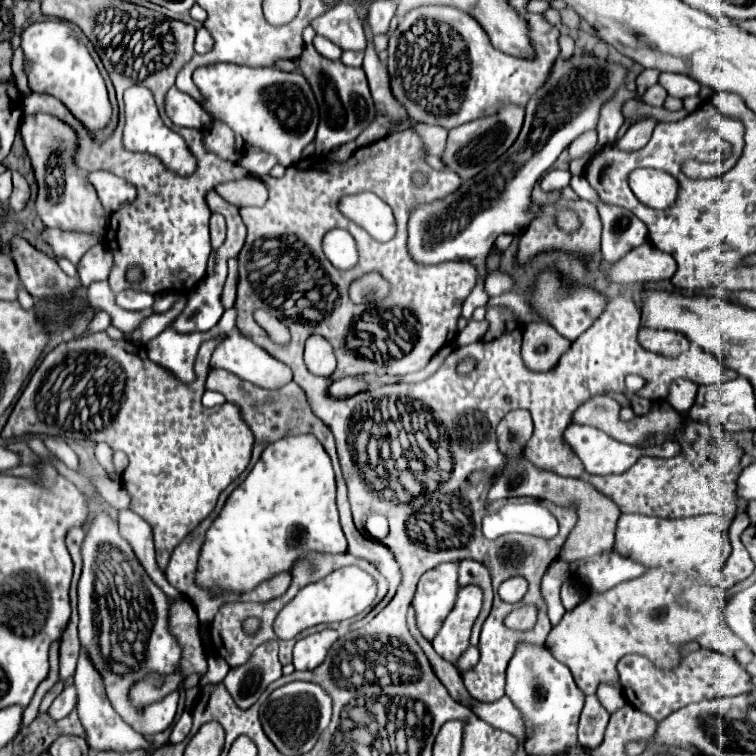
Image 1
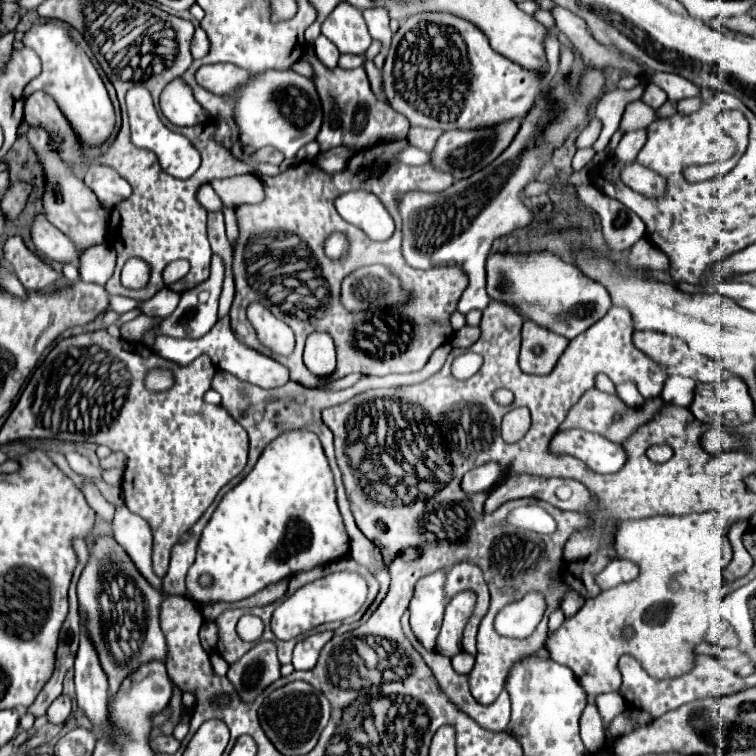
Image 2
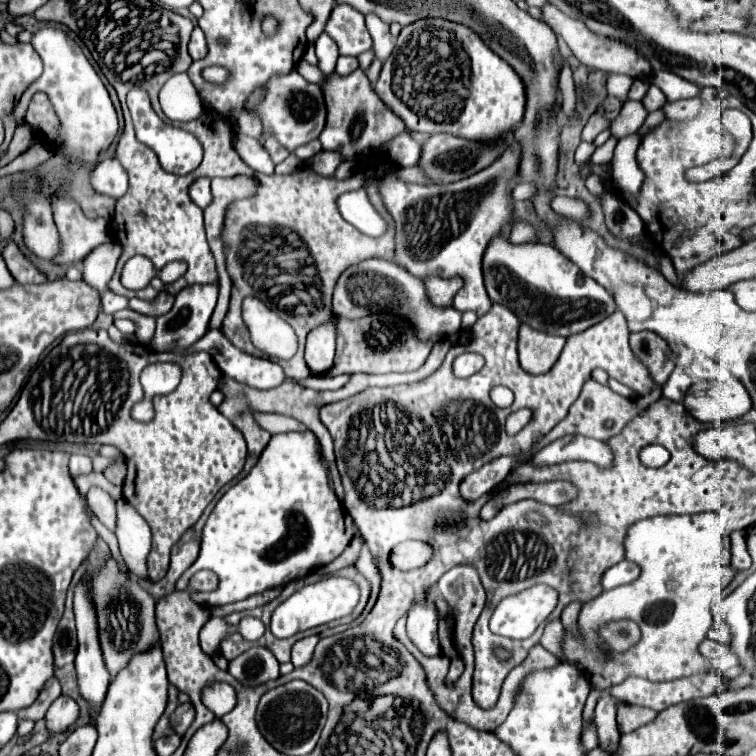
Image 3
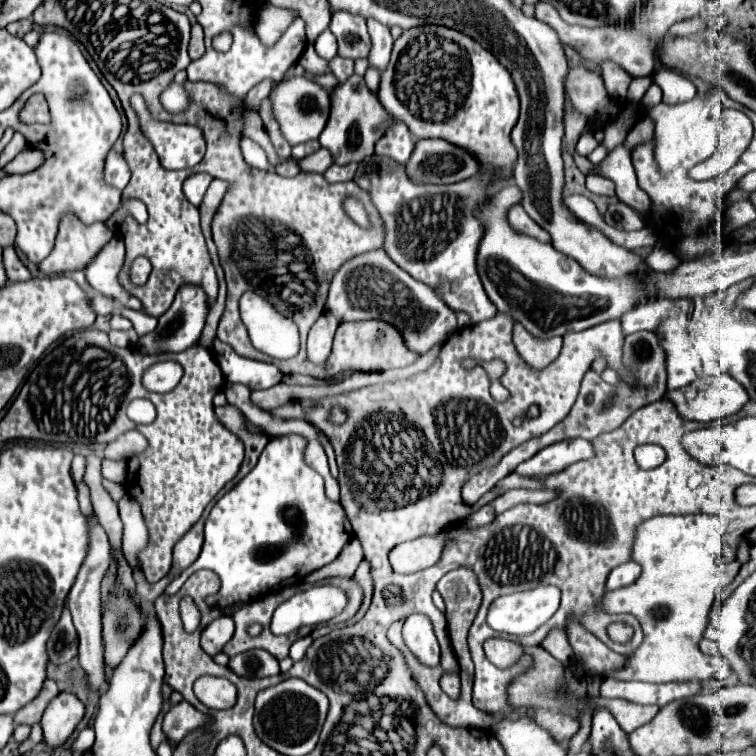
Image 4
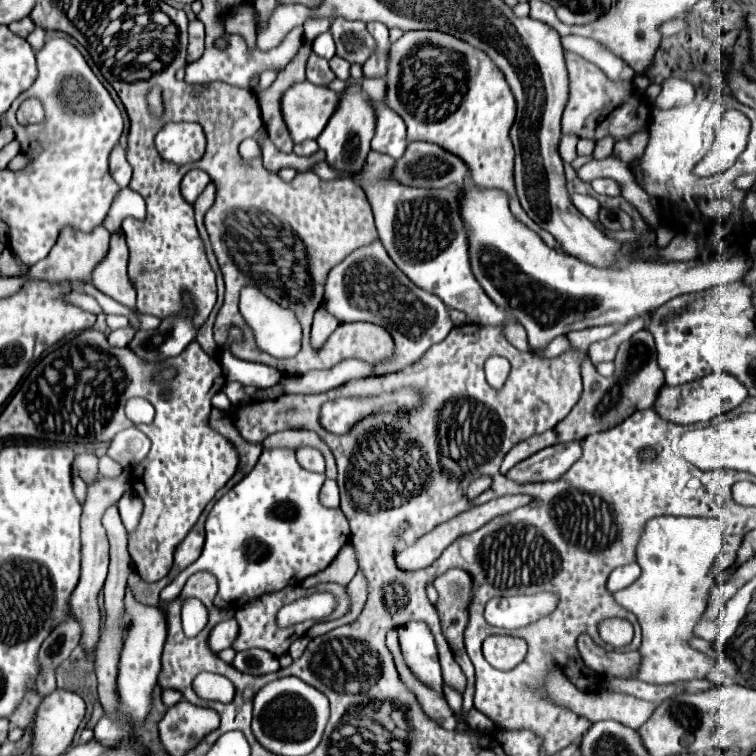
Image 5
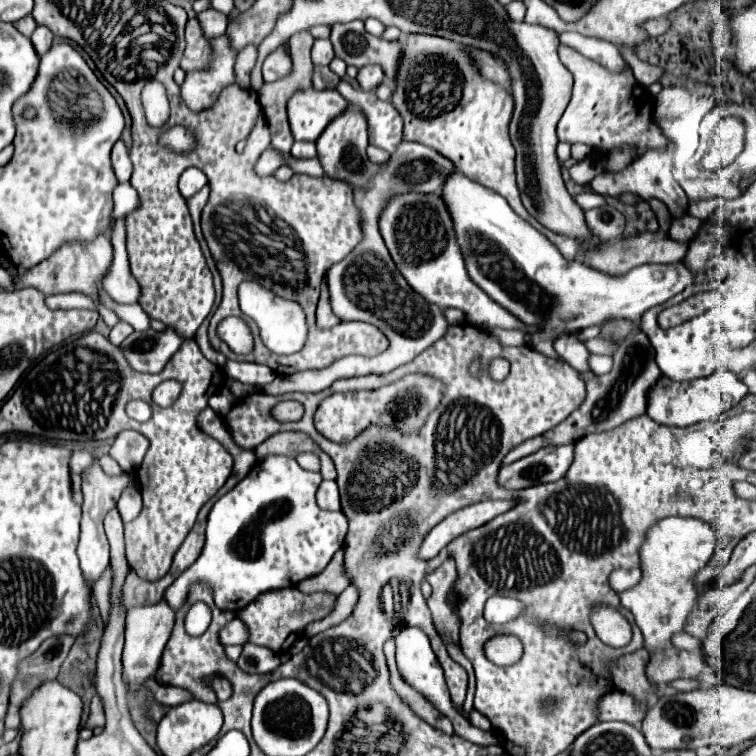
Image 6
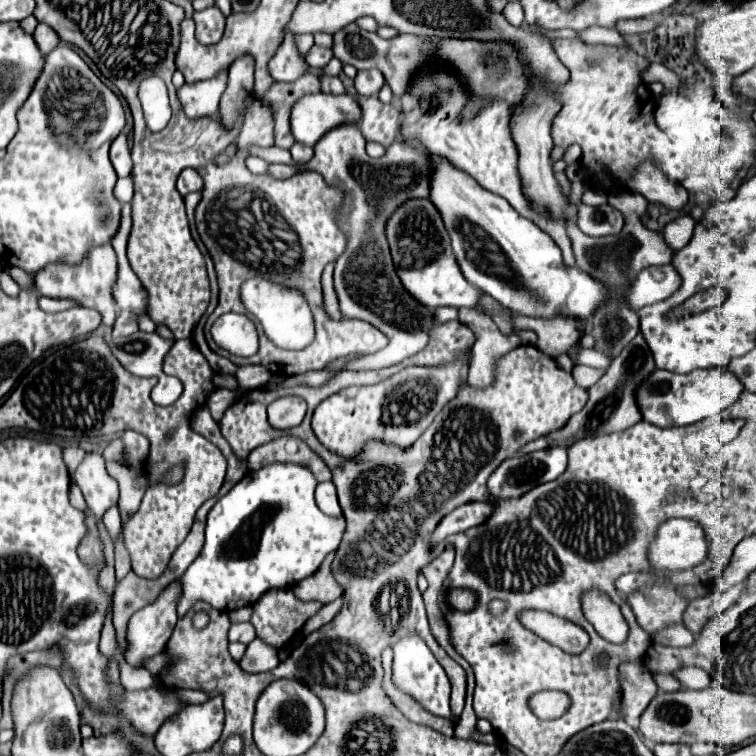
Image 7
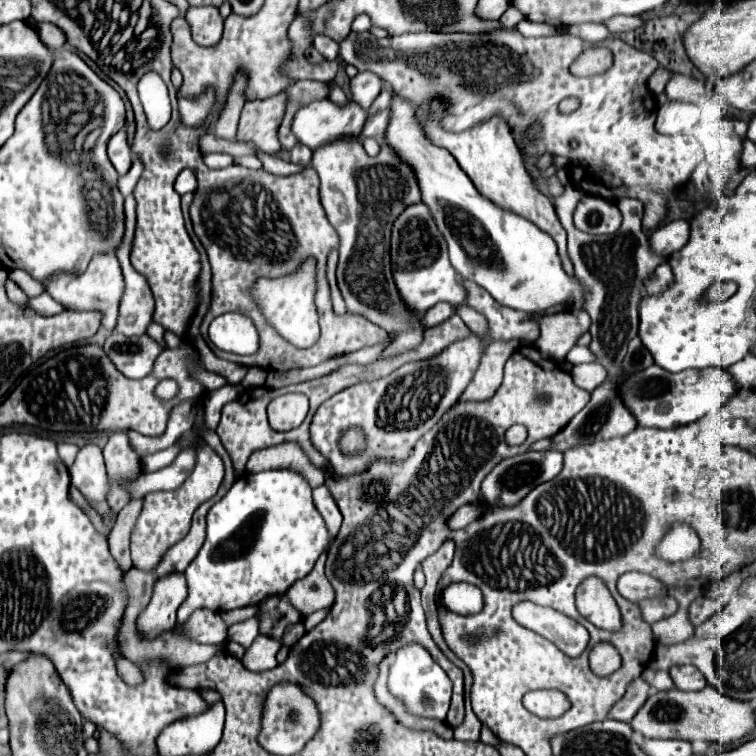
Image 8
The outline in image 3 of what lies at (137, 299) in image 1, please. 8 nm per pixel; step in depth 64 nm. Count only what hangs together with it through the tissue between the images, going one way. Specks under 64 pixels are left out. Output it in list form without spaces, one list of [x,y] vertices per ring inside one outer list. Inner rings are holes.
[[[104,292],[100,294],[100,302],[102,302],[102,312],[104,314],[114,314],[122,308],[128,308],[128,300],[124,296],[118,296],[114,292]]]

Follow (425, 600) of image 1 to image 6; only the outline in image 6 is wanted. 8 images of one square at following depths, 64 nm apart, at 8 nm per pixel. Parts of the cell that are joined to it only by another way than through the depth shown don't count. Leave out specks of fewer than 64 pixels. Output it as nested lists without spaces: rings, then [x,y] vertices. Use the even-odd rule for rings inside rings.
[[[402,628],[402,632],[396,636],[396,664],[398,664],[398,672],[402,676],[402,680],[406,684],[410,684],[416,692],[420,692],[440,714],[448,716],[450,722],[454,724],[454,732],[474,744],[498,744],[498,738],[494,732],[484,732],[480,728],[474,728],[468,720],[464,720],[460,716],[460,712],[452,706],[452,702],[448,700],[448,686],[444,680],[444,672],[440,662],[436,660],[436,654],[430,648],[430,640],[428,636],[424,636],[424,632],[420,632],[420,628]]]

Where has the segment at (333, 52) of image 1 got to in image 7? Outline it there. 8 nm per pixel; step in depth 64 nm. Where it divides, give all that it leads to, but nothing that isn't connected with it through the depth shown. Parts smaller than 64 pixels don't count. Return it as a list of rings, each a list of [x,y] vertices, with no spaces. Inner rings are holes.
[[[316,44],[306,52],[306,62],[314,68],[322,68],[324,64],[328,64],[330,58],[332,58],[332,52],[328,48],[320,48]]]

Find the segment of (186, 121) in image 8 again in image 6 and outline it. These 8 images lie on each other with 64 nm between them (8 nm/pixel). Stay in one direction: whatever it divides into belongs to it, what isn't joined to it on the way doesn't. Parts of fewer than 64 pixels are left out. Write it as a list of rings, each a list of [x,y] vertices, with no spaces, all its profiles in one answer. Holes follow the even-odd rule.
[[[220,36],[210,42],[214,48],[212,64],[204,72],[190,72],[180,86],[180,96],[184,104],[192,112],[202,112],[210,108],[222,88],[230,86],[234,82],[234,60],[236,52],[230,48],[230,42],[226,36]]]

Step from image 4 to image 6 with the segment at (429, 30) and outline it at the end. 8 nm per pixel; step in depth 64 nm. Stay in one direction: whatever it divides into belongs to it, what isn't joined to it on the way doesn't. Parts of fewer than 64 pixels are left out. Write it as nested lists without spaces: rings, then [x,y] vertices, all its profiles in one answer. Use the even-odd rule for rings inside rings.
[[[408,34],[404,58],[396,78],[396,90],[392,94],[392,104],[404,120],[404,140],[420,142],[434,148],[438,154],[452,160],[458,172],[502,194],[518,216],[528,220],[536,230],[548,236],[552,244],[558,246],[566,260],[576,258],[576,240],[544,228],[536,218],[526,212],[516,186],[514,148],[508,136],[514,100],[504,88],[492,84],[490,80],[484,80],[478,74],[478,70],[466,56],[462,44],[438,36]],[[430,54],[440,54],[434,64],[430,64]],[[416,60],[422,62],[418,62],[416,66]]]

